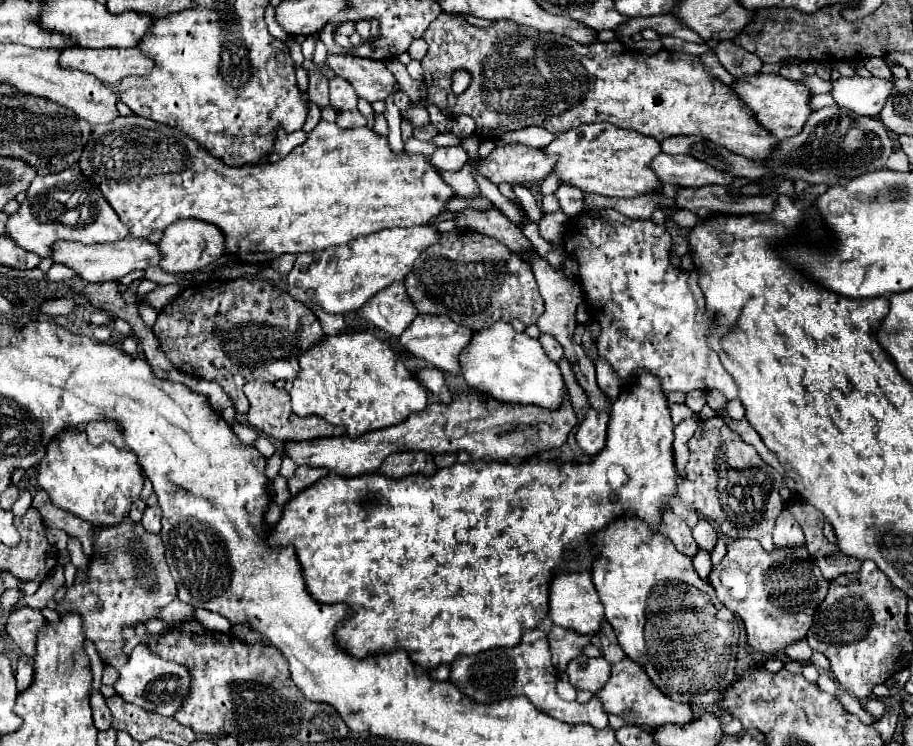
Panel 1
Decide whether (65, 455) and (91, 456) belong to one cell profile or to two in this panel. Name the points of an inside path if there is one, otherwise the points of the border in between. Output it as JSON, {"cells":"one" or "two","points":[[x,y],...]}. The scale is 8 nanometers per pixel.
{"cells":"one","points":[[78,455]]}

